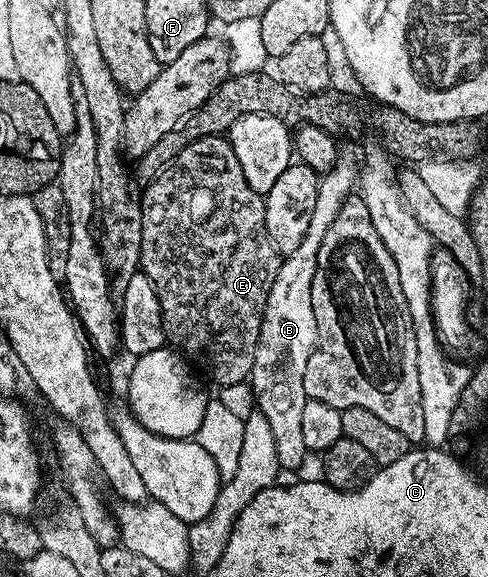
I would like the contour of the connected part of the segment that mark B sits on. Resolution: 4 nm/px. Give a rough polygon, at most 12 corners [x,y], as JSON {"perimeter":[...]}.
{"perimeter":[[340,158],[269,290],[249,385],[280,469],[308,450],[305,366],[318,345],[317,254],[357,184]]}

